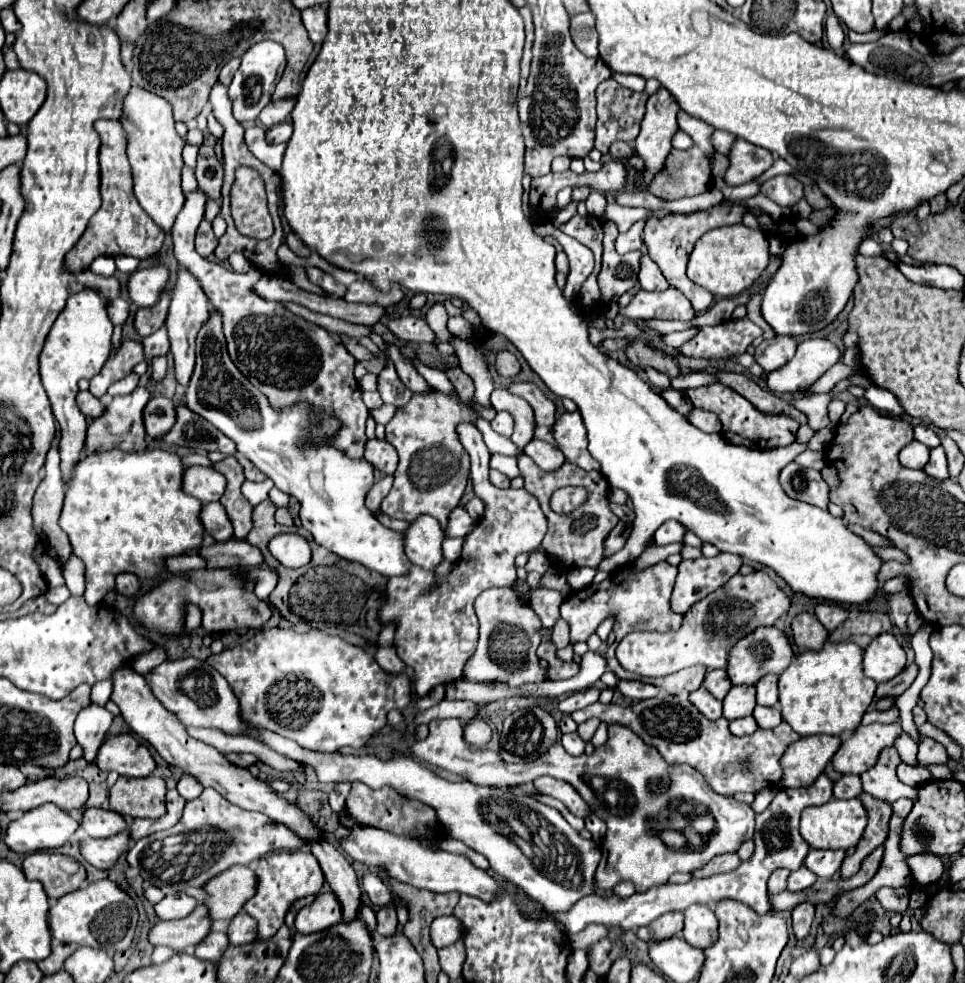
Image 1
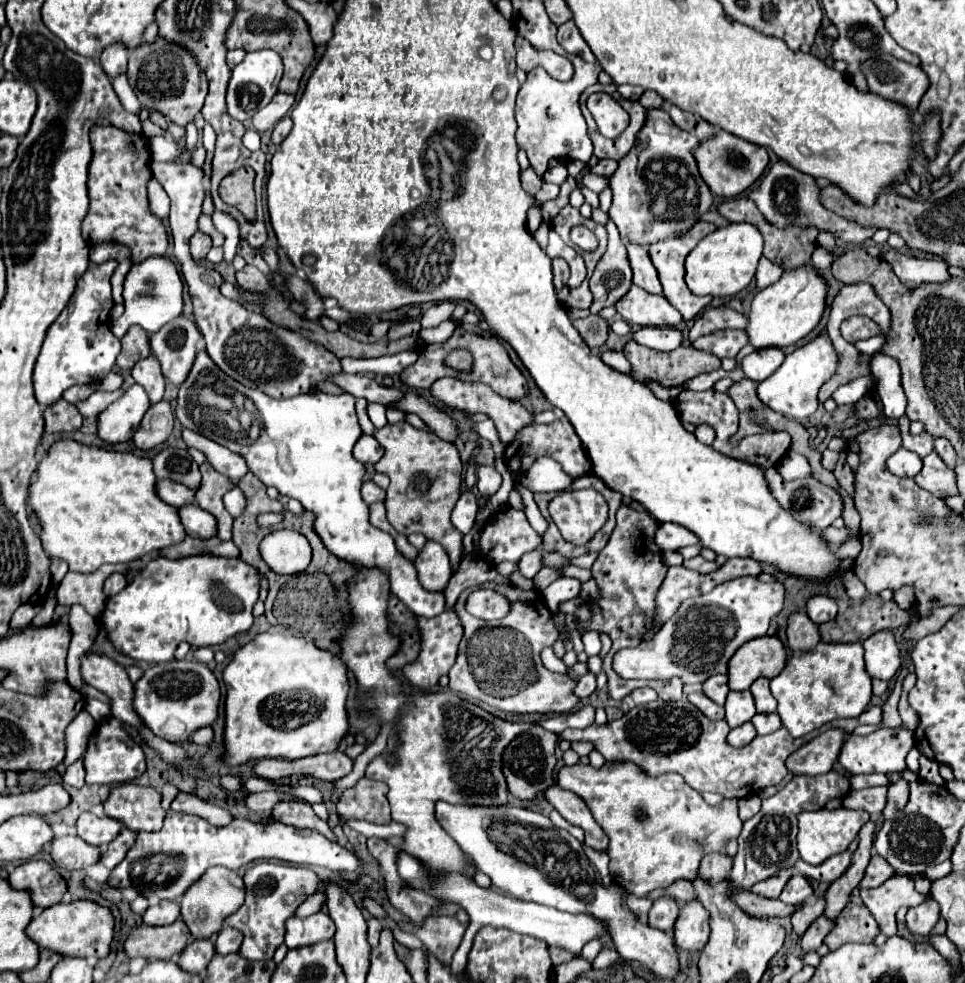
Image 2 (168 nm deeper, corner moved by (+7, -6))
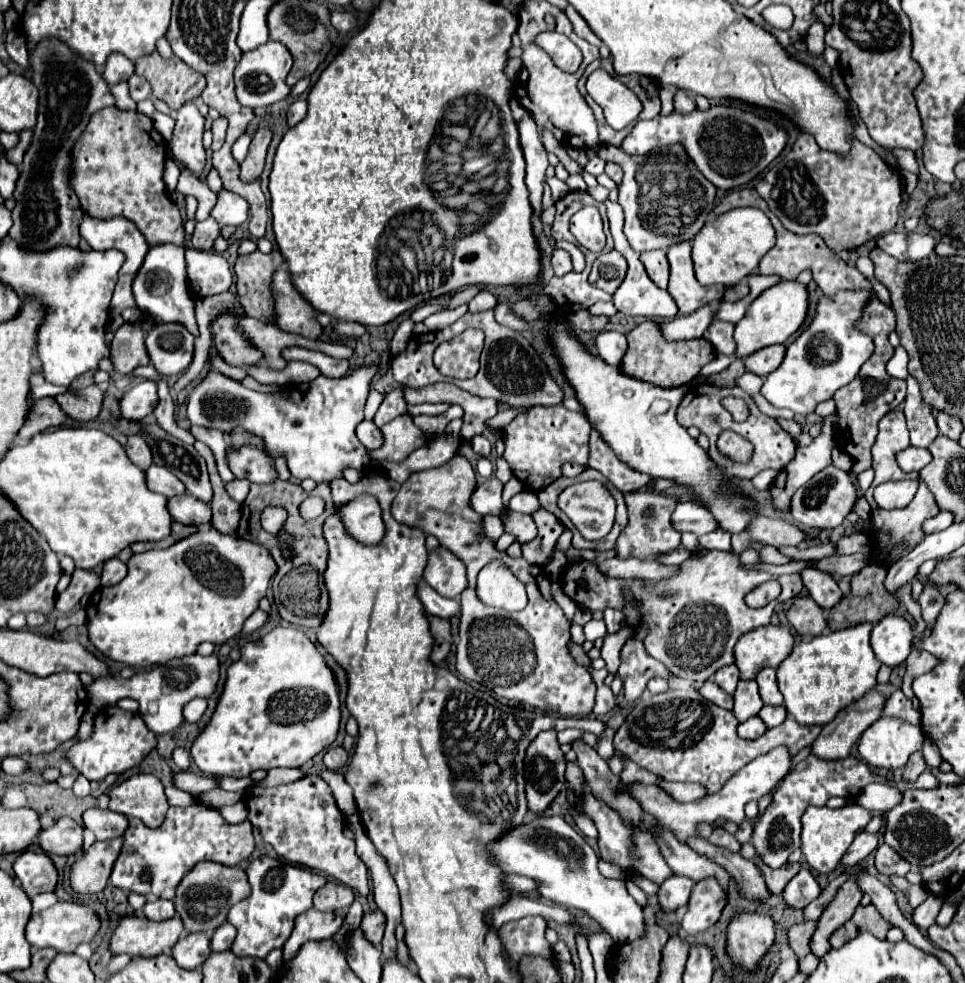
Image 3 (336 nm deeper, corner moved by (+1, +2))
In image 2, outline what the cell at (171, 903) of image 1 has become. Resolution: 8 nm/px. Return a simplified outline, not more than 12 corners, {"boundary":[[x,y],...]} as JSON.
{"boundary":[[161,900],[143,914],[149,926],[173,924],[179,918],[179,906]]}

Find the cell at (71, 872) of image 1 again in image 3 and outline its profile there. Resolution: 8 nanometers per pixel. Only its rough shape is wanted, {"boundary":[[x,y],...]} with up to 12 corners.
{"boundary":[[23,852],[13,872],[29,898],[55,892],[59,872],[41,852]]}

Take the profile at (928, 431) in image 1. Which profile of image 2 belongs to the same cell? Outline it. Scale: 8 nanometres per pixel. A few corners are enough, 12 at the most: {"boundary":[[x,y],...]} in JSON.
{"boundary":[[899,418],[903,448],[921,458],[933,450],[927,432],[909,432],[909,418]]}

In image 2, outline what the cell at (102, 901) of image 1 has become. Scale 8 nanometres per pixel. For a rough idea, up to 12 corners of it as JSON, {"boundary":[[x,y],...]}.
{"boundary":[[91,900],[59,902],[25,934],[61,956],[109,954],[113,916]]}

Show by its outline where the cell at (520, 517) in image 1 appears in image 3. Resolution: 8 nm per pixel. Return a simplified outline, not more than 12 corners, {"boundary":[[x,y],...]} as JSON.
{"boundary":[[507,512],[501,516],[507,534],[519,544],[537,536],[529,514]]}

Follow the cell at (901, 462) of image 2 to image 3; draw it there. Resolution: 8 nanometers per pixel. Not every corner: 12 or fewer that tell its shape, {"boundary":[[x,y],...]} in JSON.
{"boundary":[[909,446],[897,454],[903,472],[919,472],[931,460],[925,448]]}

